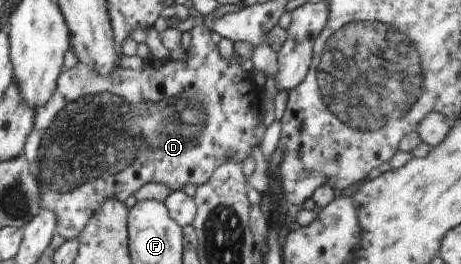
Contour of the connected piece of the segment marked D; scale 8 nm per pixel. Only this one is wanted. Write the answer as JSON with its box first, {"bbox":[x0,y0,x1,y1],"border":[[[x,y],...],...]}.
{"bbox":[22,25,263,241],"border":[[[195,25],[190,33],[191,43],[185,51],[186,58],[180,61],[170,59],[157,68],[152,63],[145,70],[119,66],[108,77],[102,77],[78,62],[73,68],[62,71],[55,92],[45,106],[36,110],[33,128],[22,152],[29,164],[37,162],[41,136],[67,106],[67,98],[111,92],[125,98],[133,110],[140,112],[133,124],[139,128],[141,144],[126,169],[117,174],[105,173],[71,192],[42,187],[38,203],[41,209],[51,209],[55,214],[55,234],[63,236],[66,241],[78,238],[88,220],[107,199],[124,203],[126,197],[145,183],[166,184],[173,191],[183,189],[185,184],[201,186],[218,166],[229,161],[241,163],[250,156],[253,148],[260,146],[262,140],[255,137],[255,130],[263,125],[258,93],[260,81],[251,72],[243,70],[234,57],[226,59],[221,56],[218,46],[211,41],[210,29]]]}

